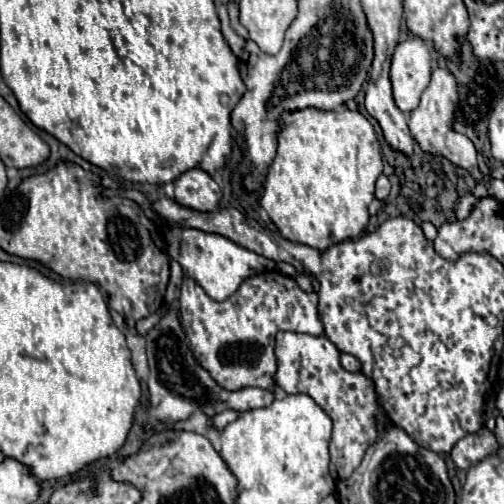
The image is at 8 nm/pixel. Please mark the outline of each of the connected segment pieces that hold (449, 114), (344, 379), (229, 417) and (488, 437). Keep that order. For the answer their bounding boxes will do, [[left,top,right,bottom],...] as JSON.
[[409,67,485,183],[273,331,383,481],[213,409,239,429],[451,427,499,469]]

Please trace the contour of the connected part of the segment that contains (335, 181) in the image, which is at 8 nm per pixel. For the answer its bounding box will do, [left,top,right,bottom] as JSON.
[261,107,383,247]

